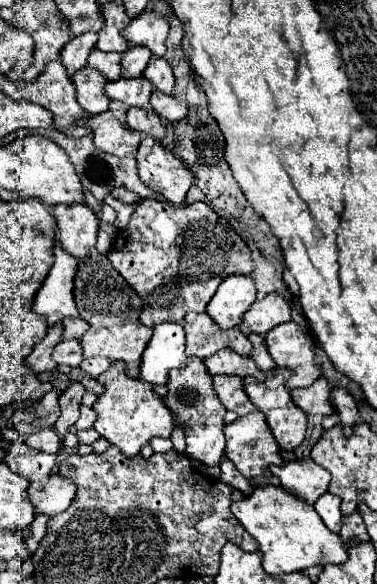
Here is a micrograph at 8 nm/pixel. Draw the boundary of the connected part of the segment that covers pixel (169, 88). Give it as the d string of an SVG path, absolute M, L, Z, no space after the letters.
M151 56L151 62L147 64L147 70L143 72L143 76L145 76L157 90L161 90L163 94L173 94L175 78L173 78L173 70L171 70L171 66L165 62L165 58Z

